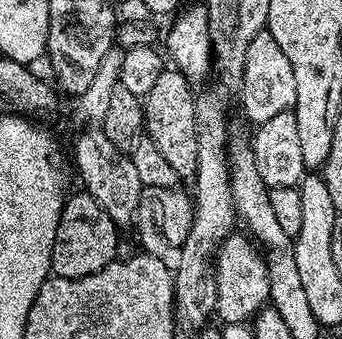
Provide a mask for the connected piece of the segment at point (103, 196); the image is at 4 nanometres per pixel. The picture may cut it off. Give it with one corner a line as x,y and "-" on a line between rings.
85,125
76,142
76,166
84,180
85,191
94,196
118,228
128,227
135,221
138,200
143,184
134,167
132,158
111,143
101,125

